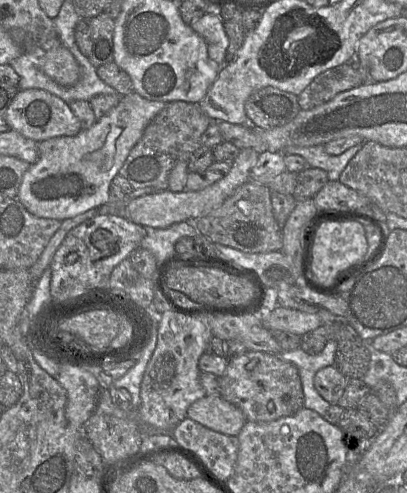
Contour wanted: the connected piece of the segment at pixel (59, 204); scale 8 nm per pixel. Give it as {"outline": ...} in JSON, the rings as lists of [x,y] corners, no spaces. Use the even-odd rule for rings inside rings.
{"outline":[[[133,91],[94,125],[75,136],[50,138],[37,143],[38,160],[24,173],[19,199],[36,217],[63,221],[108,201],[110,184],[132,148],[166,103],[150,101]]]}

